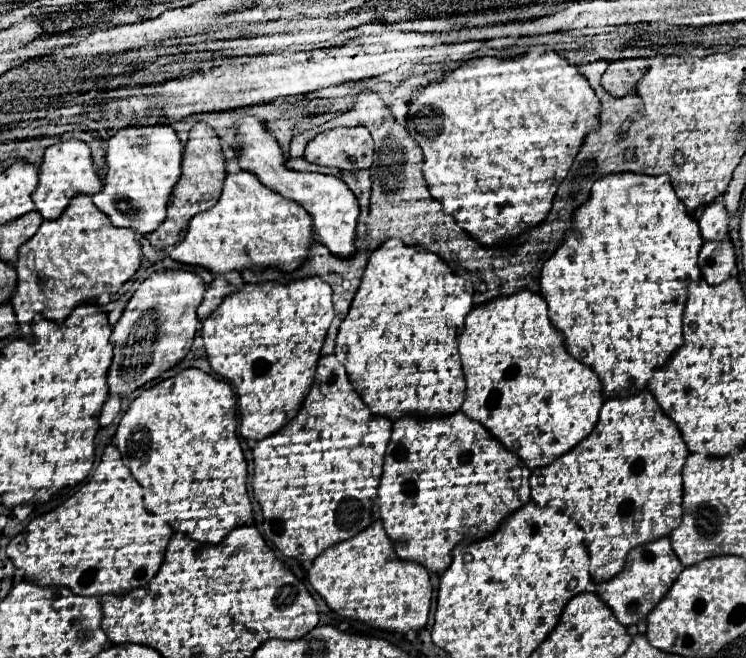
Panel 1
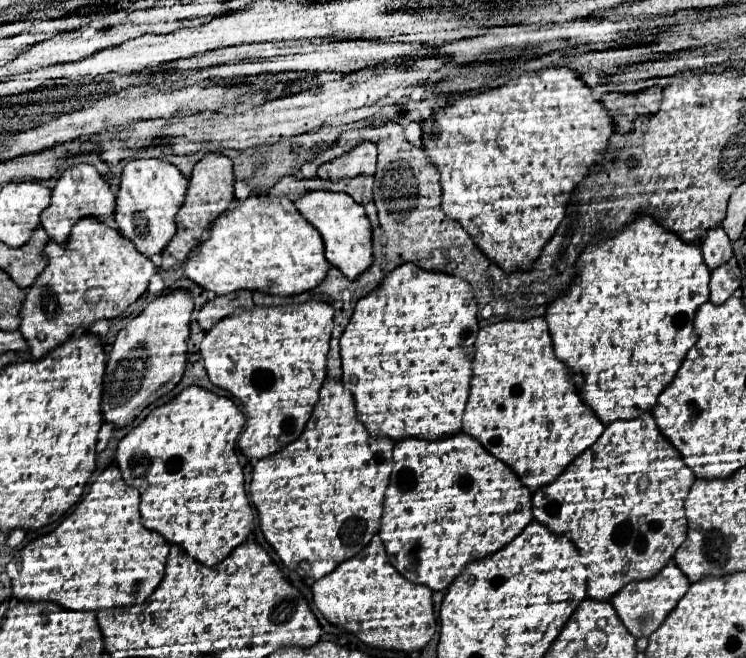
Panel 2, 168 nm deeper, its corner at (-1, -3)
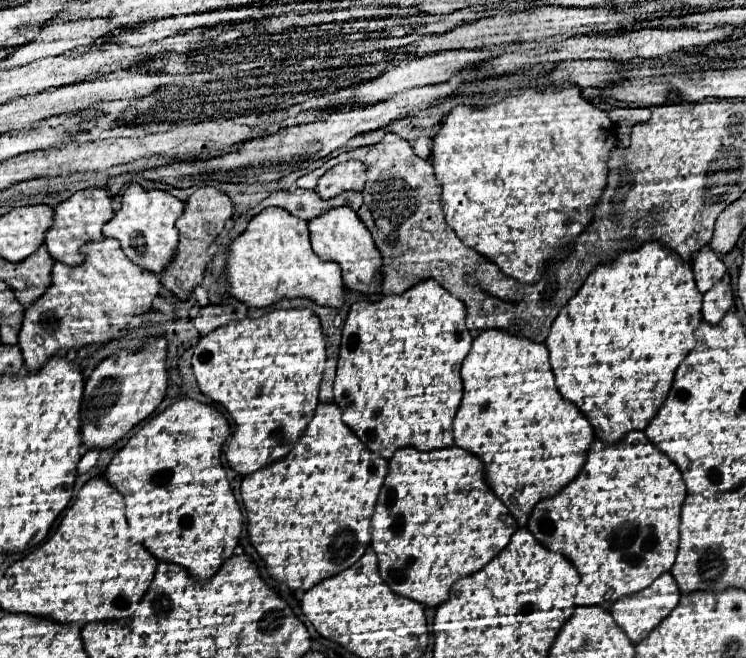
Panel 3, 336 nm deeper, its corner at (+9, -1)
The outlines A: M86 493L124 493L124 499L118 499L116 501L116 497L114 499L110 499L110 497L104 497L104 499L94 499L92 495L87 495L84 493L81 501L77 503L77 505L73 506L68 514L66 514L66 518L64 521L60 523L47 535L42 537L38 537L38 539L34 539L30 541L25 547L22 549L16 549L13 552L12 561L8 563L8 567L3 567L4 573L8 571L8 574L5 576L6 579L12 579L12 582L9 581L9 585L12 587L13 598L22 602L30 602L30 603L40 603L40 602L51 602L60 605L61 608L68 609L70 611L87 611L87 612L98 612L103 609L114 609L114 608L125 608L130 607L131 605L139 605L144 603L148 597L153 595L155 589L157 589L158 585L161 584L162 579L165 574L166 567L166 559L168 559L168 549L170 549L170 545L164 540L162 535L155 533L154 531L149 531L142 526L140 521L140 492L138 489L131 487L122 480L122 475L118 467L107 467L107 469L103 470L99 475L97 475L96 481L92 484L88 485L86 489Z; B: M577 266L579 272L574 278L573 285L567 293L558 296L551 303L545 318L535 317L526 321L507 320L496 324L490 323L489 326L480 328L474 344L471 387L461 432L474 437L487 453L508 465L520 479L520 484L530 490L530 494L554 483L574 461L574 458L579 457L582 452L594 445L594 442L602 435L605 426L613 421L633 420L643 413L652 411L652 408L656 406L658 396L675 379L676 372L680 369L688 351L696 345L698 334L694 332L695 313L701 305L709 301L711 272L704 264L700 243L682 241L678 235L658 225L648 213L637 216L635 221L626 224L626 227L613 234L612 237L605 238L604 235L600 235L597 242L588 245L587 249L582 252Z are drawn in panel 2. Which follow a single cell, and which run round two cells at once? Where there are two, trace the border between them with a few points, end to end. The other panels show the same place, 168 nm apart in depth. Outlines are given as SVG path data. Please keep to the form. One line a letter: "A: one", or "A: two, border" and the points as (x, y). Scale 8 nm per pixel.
A: one
B: two, border (545, 318), (552, 341), (553, 353), (571, 376), (570, 380), (579, 398), (604, 426)

